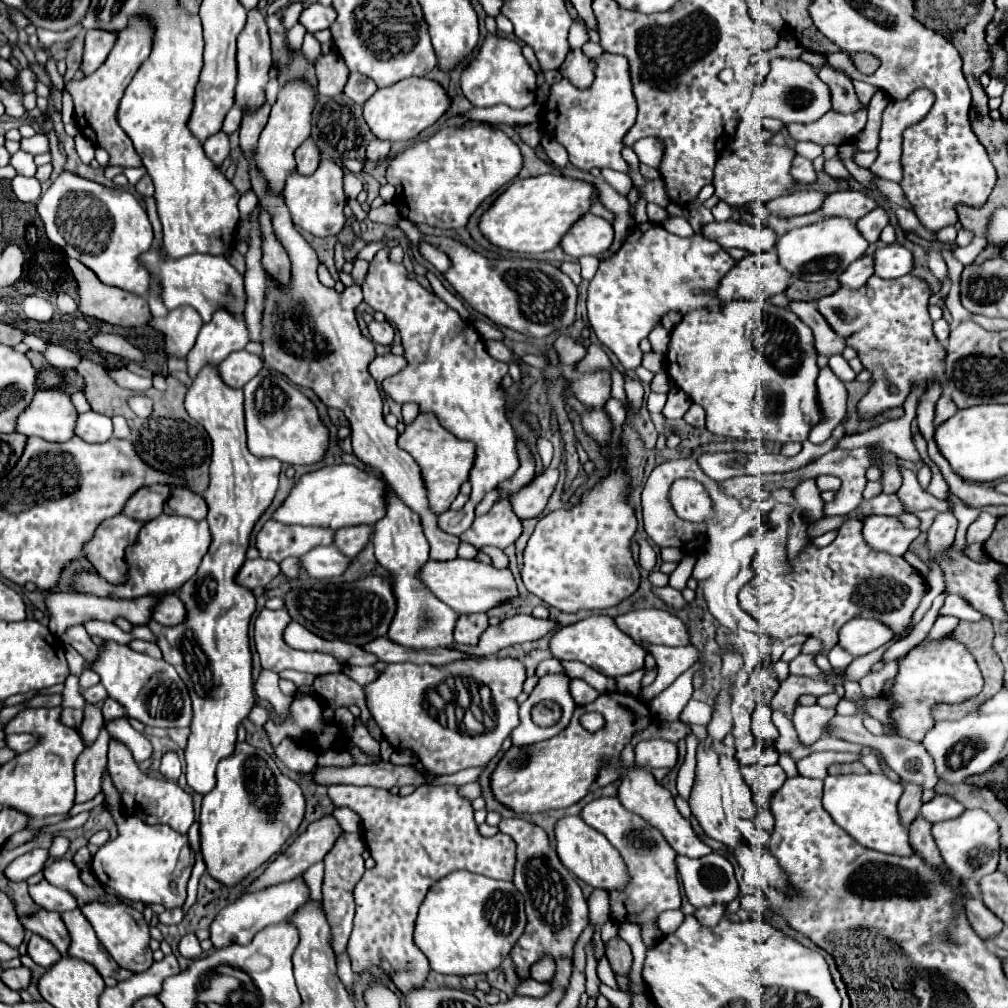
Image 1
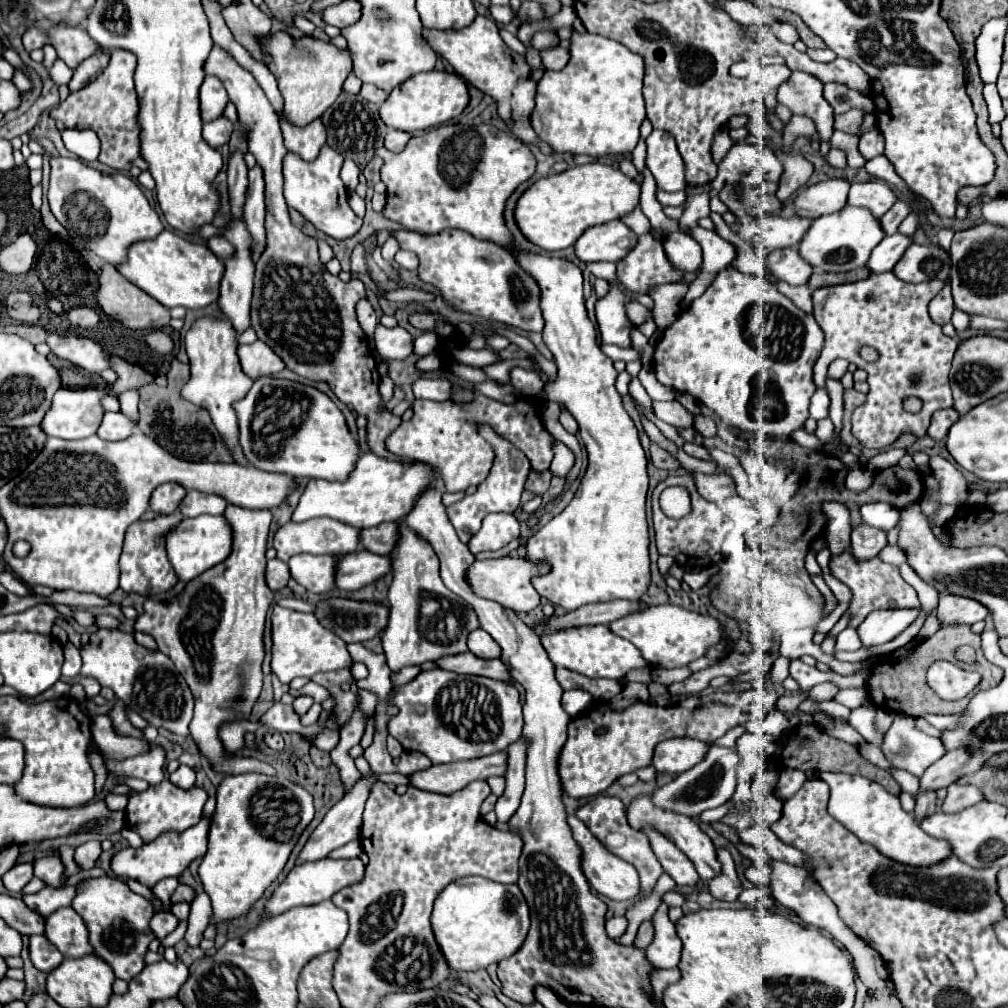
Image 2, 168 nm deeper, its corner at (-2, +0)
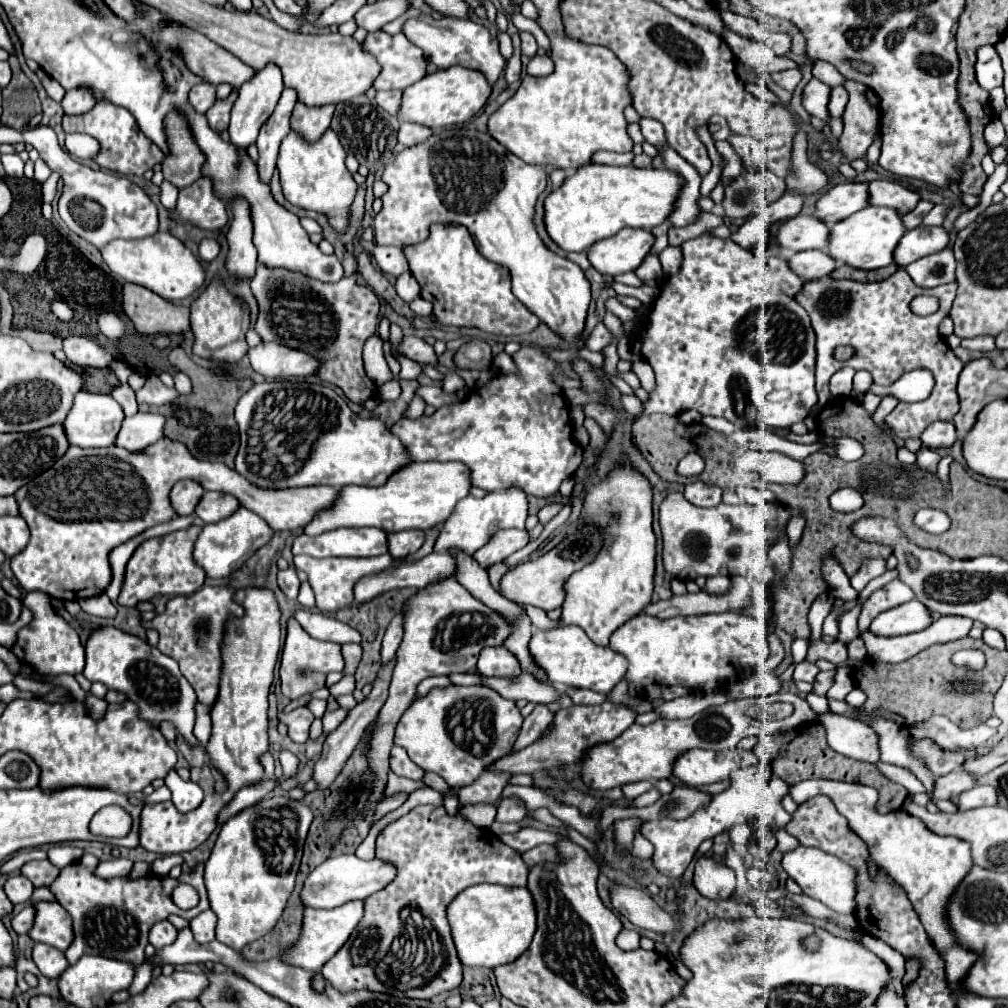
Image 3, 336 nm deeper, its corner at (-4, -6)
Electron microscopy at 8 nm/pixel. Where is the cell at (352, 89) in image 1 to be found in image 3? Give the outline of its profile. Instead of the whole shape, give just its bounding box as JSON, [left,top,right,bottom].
[376,90,400,114]

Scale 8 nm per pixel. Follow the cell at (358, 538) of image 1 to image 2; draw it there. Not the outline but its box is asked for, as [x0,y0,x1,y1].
[362,522,400,554]

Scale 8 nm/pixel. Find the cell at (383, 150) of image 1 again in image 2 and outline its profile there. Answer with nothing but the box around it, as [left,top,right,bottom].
[384,130,412,152]

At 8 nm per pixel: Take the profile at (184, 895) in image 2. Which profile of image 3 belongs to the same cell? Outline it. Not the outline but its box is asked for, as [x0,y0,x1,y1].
[50,854,210,966]

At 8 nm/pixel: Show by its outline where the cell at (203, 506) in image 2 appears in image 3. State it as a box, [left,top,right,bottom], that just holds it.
[196,492,238,522]

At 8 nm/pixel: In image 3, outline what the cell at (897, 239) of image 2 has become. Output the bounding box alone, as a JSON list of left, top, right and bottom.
[894,226,948,268]

